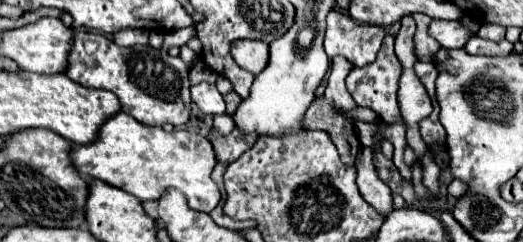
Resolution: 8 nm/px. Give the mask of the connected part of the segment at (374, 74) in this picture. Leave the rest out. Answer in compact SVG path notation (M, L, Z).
M386 34L384 42L382 42L382 48L380 48L380 54L376 56L376 60L370 62L368 66L362 66L360 70L354 68L346 78L346 86L348 86L348 92L352 94L352 98L356 100L358 106L368 106L380 116L382 122L396 124L396 122L402 122L398 102L396 102L400 74L402 74L402 66L398 62L398 58L394 56L394 36Z

